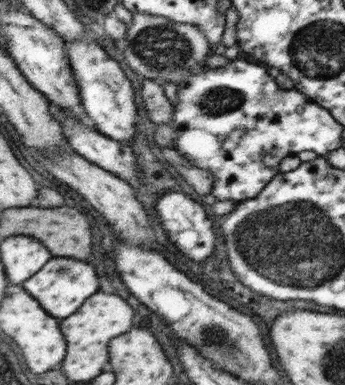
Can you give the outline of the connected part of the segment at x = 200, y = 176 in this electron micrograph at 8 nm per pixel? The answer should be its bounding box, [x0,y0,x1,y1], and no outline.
[160,147,214,195]

